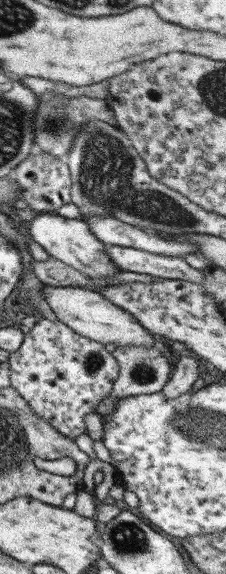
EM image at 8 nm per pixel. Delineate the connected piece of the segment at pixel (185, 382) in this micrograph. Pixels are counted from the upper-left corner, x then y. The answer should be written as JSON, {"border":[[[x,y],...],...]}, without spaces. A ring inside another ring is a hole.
{"border":[[[192,354],[189,356],[175,357],[170,378],[161,388],[161,396],[166,401],[170,401],[180,394],[184,394],[184,392],[190,389],[190,386],[200,373],[201,367],[192,358]]]}

